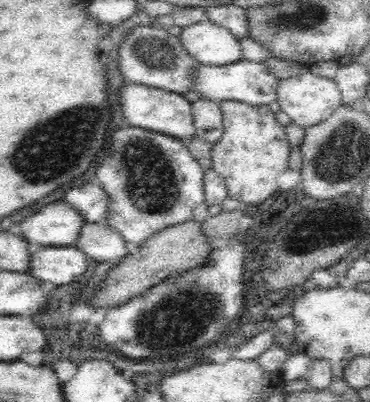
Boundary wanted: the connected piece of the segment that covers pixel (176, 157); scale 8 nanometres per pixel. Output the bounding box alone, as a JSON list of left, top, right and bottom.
[94,127,204,246]

